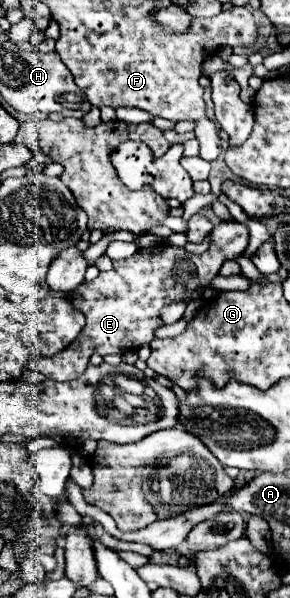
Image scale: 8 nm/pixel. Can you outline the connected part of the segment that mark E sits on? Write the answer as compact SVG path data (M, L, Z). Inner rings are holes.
M233 220L233 222L221 222L219 226L215 226L215 238L213 238L209 250L201 256L189 254L189 252L185 252L185 248L179 248L179 246L157 244L157 250L155 248L137 250L131 258L115 261L112 270L100 272L93 282L83 282L75 290L73 306L77 306L77 310L81 310L87 318L87 324L83 328L81 336L71 346L61 350L61 354L55 354L55 356L49 356L49 358L31 358L29 364L25 366L25 370L39 370L49 380L59 380L59 382L61 380L73 380L73 378L79 378L85 372L85 368L89 366L89 358L95 352L103 356L103 354L125 354L129 350L139 350L141 346L149 344L155 338L155 330L163 326L161 310L167 304L179 302L187 294L193 294L193 292L205 288L219 274L221 264L229 258L237 258L241 254L241 250L247 248L247 244L249 244L247 224Z

